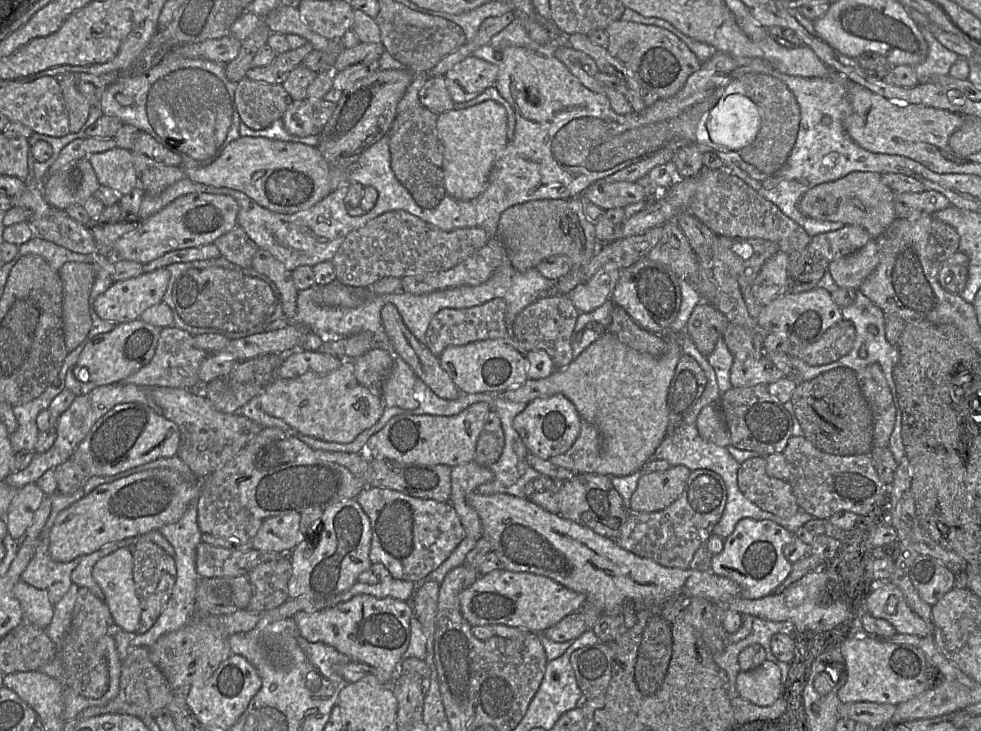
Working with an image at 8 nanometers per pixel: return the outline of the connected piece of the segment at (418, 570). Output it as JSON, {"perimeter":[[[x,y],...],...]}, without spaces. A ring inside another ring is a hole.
{"perimeter":[[[373,486],[364,488],[356,500],[370,518],[370,560],[383,564],[393,578],[413,582],[424,580],[467,537],[460,517],[450,502],[421,499]]]}

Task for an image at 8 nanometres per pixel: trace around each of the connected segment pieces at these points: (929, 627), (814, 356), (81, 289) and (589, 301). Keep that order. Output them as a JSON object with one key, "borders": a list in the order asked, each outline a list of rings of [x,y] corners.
{"borders":[[[[877,581],[862,599],[863,611],[887,620],[898,633],[919,637],[932,635],[933,625],[908,606],[902,591],[891,581]]],[[[845,319],[828,328],[815,342],[806,346],[792,346],[789,356],[796,356],[807,364],[820,366],[837,361],[848,354],[855,341],[855,326]]],[[[67,262],[58,271],[63,288],[62,329],[68,352],[86,338],[92,319],[89,312],[89,295],[97,274],[92,263]]],[[[608,263],[589,280],[578,284],[568,295],[577,310],[580,313],[591,312],[610,299],[621,269],[615,263]]]]}

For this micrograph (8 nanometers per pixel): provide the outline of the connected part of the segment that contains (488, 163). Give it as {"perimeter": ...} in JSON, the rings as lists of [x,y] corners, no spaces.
{"perimeter":[[[485,101],[463,110],[438,115],[436,130],[443,148],[443,176],[446,192],[456,200],[469,201],[482,194],[499,154],[506,147],[507,115],[494,101]]]}

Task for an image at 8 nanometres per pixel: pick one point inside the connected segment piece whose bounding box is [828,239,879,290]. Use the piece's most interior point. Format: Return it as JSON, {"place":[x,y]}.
{"place":[850,271]}

